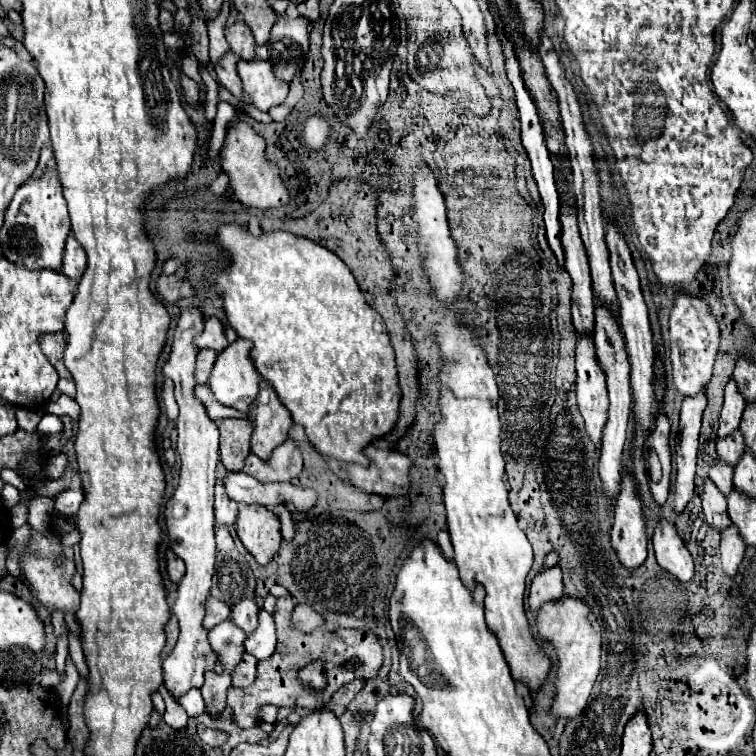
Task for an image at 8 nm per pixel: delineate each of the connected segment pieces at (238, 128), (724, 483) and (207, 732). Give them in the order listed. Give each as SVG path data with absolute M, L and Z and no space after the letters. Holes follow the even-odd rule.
M236 121L230 125L220 151L220 167L230 179L228 199L242 203L244 207L258 207L262 211L284 207L290 201L290 193L280 177L280 169L266 157L266 141L258 135L250 123Z
M716 461L710 469L710 479L720 487L720 491L728 495L728 491L732 491L732 473L734 473L732 465L724 461Z
M204 725L198 727L198 735L202 739L202 743L210 745L210 747L217 748L218 745L223 745L228 740L228 733L221 730L208 729ZM223 732L223 737L222 737Z

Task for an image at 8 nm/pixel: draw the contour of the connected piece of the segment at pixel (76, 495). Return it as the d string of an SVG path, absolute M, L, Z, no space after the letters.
M80 487L66 489L66 491L62 491L62 493L56 495L54 507L56 507L56 511L60 511L66 517L74 517L74 513L78 511L82 499L84 499L84 495L82 495L82 489Z

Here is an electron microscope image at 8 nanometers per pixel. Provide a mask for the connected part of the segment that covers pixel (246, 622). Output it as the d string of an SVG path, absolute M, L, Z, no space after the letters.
M242 599L232 607L230 619L234 619L238 623L238 627L242 627L246 631L246 635L250 635L256 629L258 611L260 609L256 605L256 599Z

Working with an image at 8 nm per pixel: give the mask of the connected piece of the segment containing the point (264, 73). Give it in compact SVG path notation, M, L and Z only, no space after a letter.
M262 59L252 61L238 61L238 75L244 83L244 91L252 95L254 107L260 111L268 111L274 105L284 103L288 95L288 83L280 81L274 75L272 63Z

